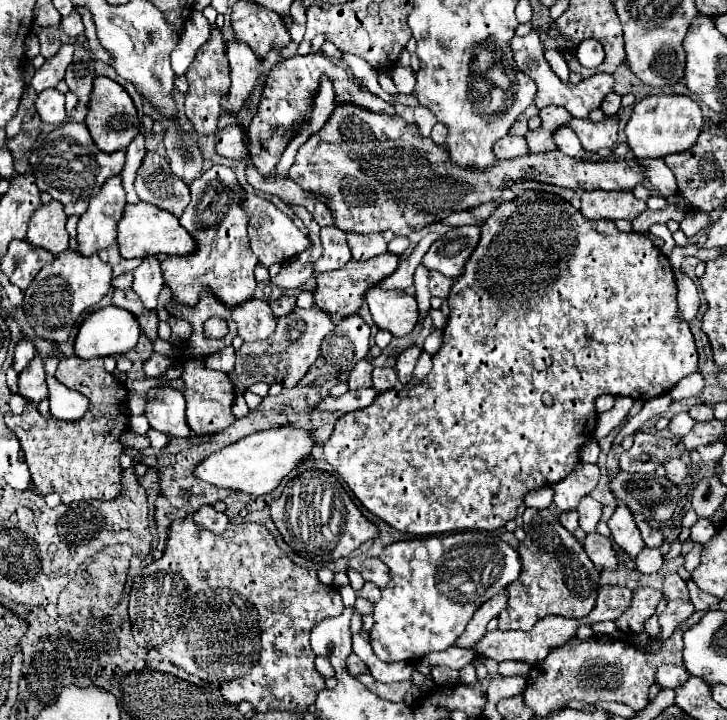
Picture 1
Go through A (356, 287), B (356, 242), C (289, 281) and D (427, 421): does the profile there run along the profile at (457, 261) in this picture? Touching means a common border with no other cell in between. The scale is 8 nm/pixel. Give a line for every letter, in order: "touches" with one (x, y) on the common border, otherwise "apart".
A: apart
B: apart
C: apart
D: touches (471, 253)

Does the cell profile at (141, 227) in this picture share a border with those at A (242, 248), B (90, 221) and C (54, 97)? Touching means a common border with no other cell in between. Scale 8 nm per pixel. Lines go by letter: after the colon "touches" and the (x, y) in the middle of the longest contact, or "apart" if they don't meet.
A: touches (189, 236)
B: touches (117, 221)
C: apart

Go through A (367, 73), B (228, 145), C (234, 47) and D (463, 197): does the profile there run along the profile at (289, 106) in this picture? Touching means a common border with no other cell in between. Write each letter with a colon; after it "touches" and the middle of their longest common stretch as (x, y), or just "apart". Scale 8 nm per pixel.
A: touches (376, 95)
B: touches (247, 143)
C: touches (275, 65)
D: touches (366, 108)

